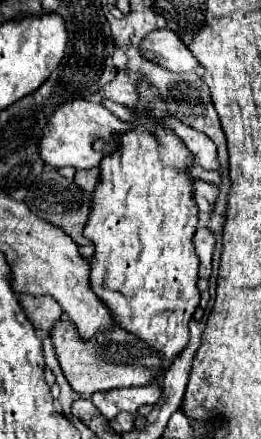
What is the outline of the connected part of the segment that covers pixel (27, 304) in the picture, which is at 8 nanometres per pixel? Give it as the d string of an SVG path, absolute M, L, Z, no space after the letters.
M23 293L19 297L21 301L21 307L27 315L27 319L33 323L33 327L45 335L51 331L51 327L59 321L61 317L61 307L59 303L55 303L55 299L51 297L33 297L33 295L27 295Z

